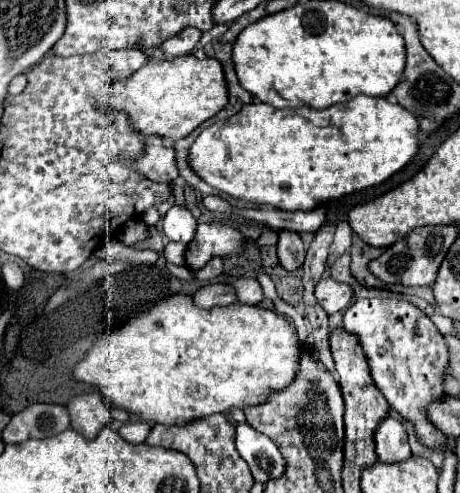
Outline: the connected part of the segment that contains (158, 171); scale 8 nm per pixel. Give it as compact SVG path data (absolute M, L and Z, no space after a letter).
M147 137L145 155L133 163L133 167L153 181L173 181L177 179L177 159L173 145L165 143L163 137Z

